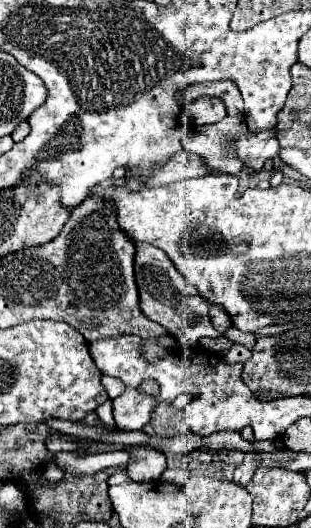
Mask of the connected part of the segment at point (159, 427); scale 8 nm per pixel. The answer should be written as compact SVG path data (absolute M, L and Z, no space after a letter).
M159 403L151 413L149 423L141 431L147 435L175 437L181 433L189 433L189 425L183 419L183 411L173 403Z

